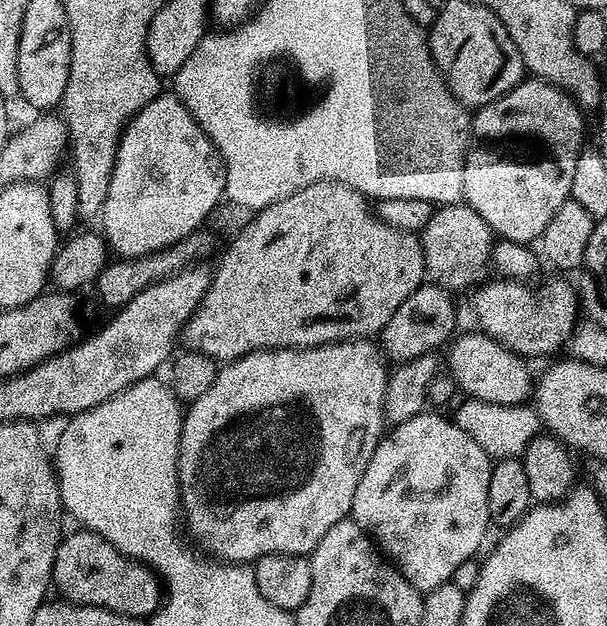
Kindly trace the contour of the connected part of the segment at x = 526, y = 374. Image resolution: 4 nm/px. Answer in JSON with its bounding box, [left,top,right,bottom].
[445,333,533,406]

